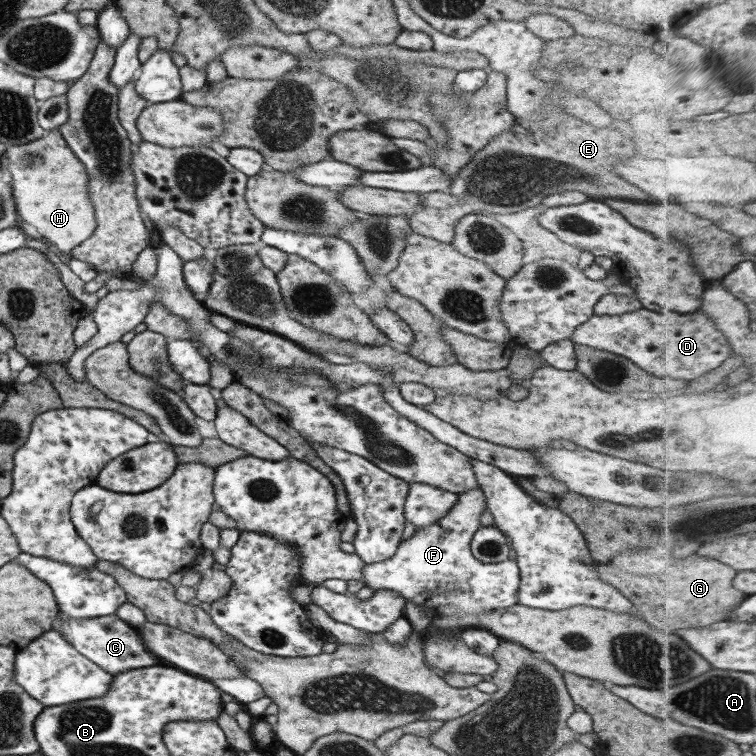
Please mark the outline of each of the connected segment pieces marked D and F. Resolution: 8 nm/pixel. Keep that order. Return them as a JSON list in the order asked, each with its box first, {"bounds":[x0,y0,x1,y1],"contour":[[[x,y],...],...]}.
[{"bounds":[568,308,733,387],"contour":[[[645,308],[625,312],[623,314],[591,315],[585,322],[579,324],[573,335],[568,338],[572,343],[589,345],[591,348],[610,352],[629,359],[646,373],[657,378],[673,378],[682,380],[688,387],[700,384],[700,378],[707,372],[715,372],[719,366],[733,353],[733,346],[729,338],[715,326],[715,320],[711,320],[705,312],[697,310],[693,313],[681,314],[679,312],[651,312]]]},{"bounds":[359,488,520,616],"contour":[[[479,488],[467,490],[463,494],[456,495],[456,502],[441,516],[437,522],[415,530],[406,540],[401,540],[391,558],[375,564],[361,566],[361,580],[364,587],[359,592],[359,598],[365,599],[369,592],[374,589],[387,588],[397,594],[401,594],[406,600],[413,604],[425,606],[433,615],[447,613],[448,603],[451,606],[453,616],[457,614],[489,614],[499,608],[509,608],[517,604],[517,588],[520,580],[516,558],[505,558],[503,562],[479,562],[470,551],[470,540],[472,534],[481,527],[479,515],[486,508],[485,494]]]}]

